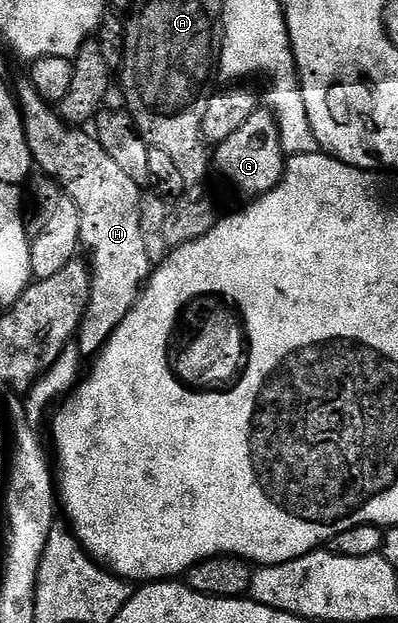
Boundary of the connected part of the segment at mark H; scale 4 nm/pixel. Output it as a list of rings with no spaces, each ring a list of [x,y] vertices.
[[[23,83],[20,87],[19,93],[17,89],[17,104],[19,106],[19,112],[23,115],[23,130],[25,131],[25,139],[29,143],[29,151],[31,152],[32,162],[36,166],[39,165],[44,174],[48,177],[52,177],[54,181],[59,182],[59,188],[63,190],[66,200],[72,201],[75,204],[75,209],[79,212],[79,221],[77,220],[77,241],[87,254],[85,254],[86,260],[89,262],[89,268],[91,270],[91,301],[87,305],[86,311],[83,313],[83,321],[79,324],[79,332],[77,334],[77,342],[80,347],[82,356],[87,359],[94,358],[102,349],[103,344],[113,335],[113,331],[120,325],[125,319],[125,315],[129,315],[129,311],[135,302],[138,301],[140,293],[143,291],[143,286],[146,285],[148,277],[153,272],[153,260],[151,261],[151,253],[147,250],[147,241],[143,238],[143,209],[139,206],[139,191],[141,191],[141,185],[134,182],[133,179],[129,179],[125,175],[124,171],[121,171],[120,165],[116,164],[115,160],[112,160],[112,156],[105,151],[104,147],[101,147],[101,143],[96,140],[94,136],[89,132],[85,132],[82,128],[72,127],[62,120],[59,113],[53,108],[52,102],[41,99],[41,95],[37,95],[37,91],[32,87],[30,83]]]

